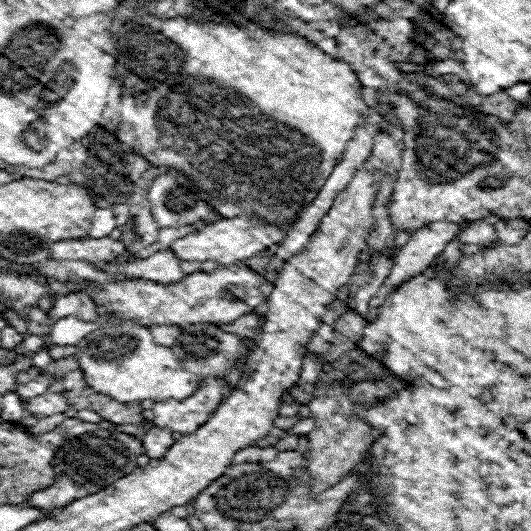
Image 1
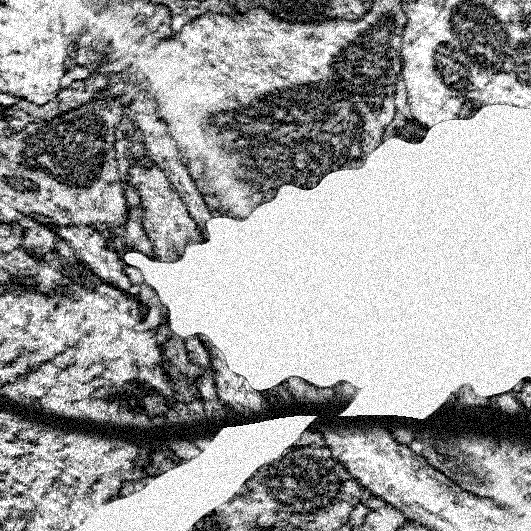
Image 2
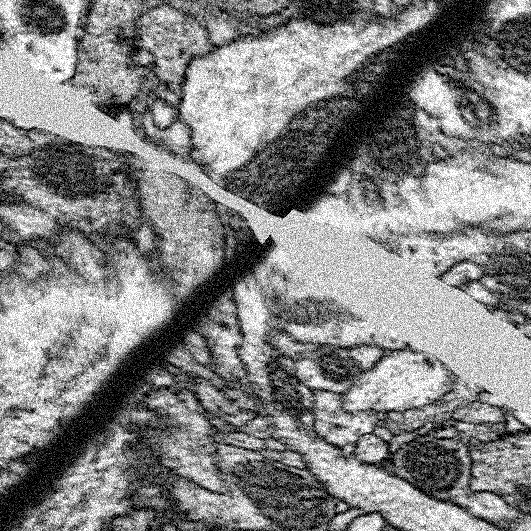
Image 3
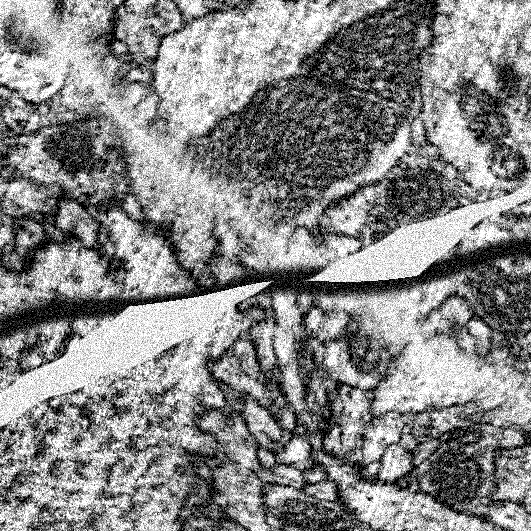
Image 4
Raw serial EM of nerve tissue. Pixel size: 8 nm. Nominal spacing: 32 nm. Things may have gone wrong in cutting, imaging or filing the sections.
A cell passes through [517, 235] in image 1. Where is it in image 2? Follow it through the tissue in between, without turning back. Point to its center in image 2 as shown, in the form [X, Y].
[4, 235]

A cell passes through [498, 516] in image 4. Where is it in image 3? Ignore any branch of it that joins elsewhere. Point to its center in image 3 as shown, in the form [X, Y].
[440, 467]

